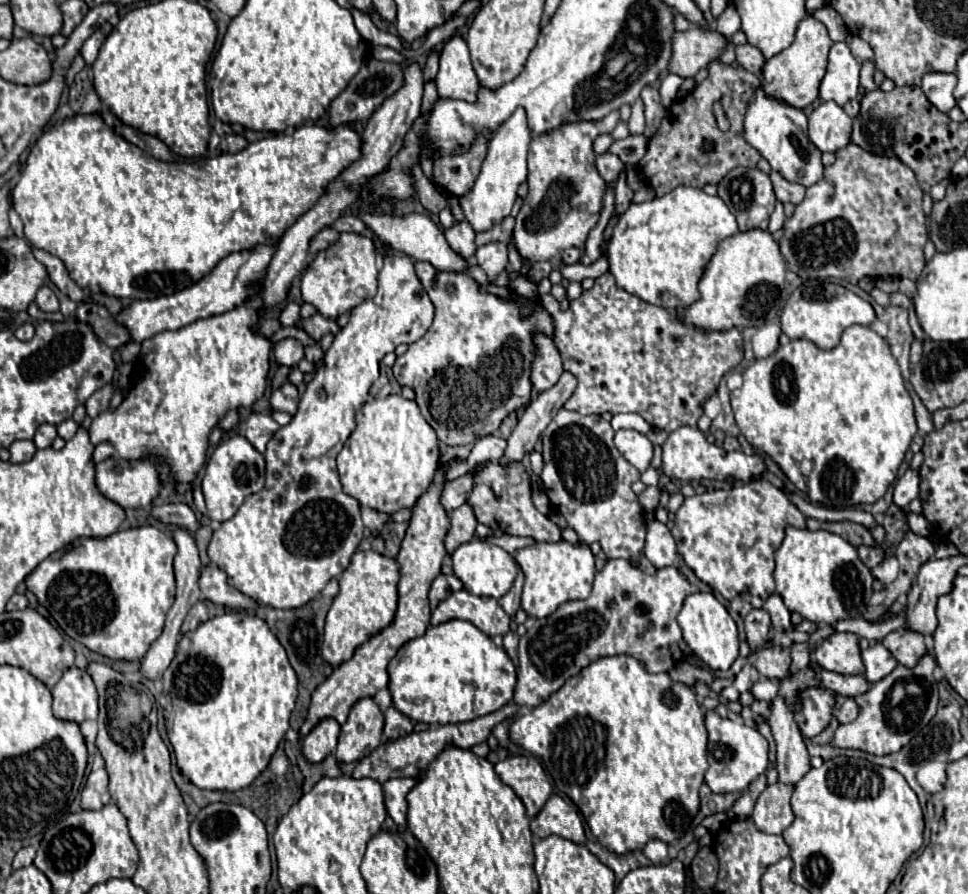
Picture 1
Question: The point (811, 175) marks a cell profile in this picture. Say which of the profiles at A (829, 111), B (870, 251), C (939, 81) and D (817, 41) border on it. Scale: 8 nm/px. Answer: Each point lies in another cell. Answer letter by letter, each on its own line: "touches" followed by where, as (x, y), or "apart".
A: touches (809, 137)
B: touches (818, 180)
C: apart
D: touches (779, 99)

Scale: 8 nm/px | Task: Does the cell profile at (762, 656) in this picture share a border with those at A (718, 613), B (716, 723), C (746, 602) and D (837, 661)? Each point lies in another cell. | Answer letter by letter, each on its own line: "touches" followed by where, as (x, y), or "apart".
A: touches (732, 664)
B: apart
C: apart
D: apart

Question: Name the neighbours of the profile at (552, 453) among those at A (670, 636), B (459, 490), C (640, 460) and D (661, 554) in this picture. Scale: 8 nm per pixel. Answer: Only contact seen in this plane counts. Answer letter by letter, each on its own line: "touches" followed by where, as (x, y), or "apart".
A: touches (634, 563)
B: apart
C: touches (623, 456)
D: touches (643, 549)

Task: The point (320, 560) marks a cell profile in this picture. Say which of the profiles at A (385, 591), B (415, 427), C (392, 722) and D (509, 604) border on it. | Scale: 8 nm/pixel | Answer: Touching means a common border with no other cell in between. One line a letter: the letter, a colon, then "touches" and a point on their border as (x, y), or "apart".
A: touches (349, 563)
B: touches (337, 467)
C: apart
D: apart

